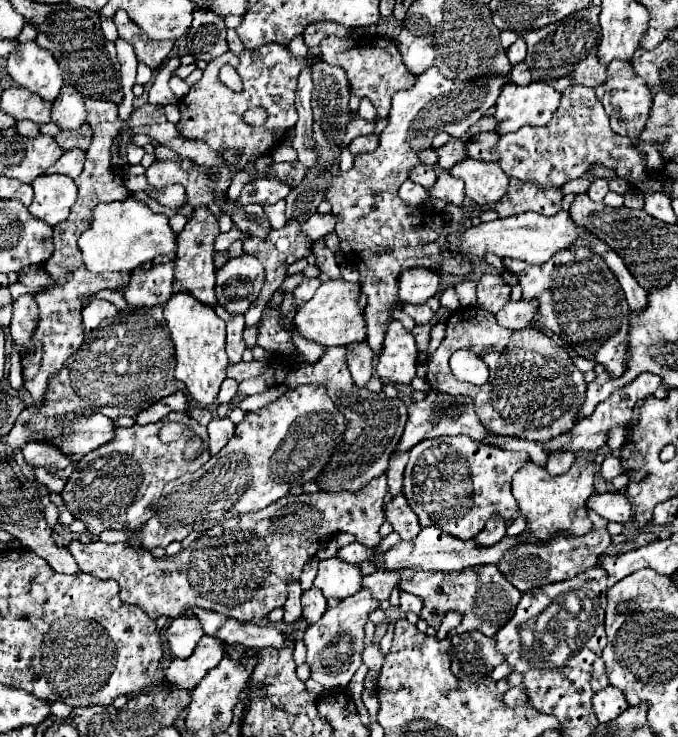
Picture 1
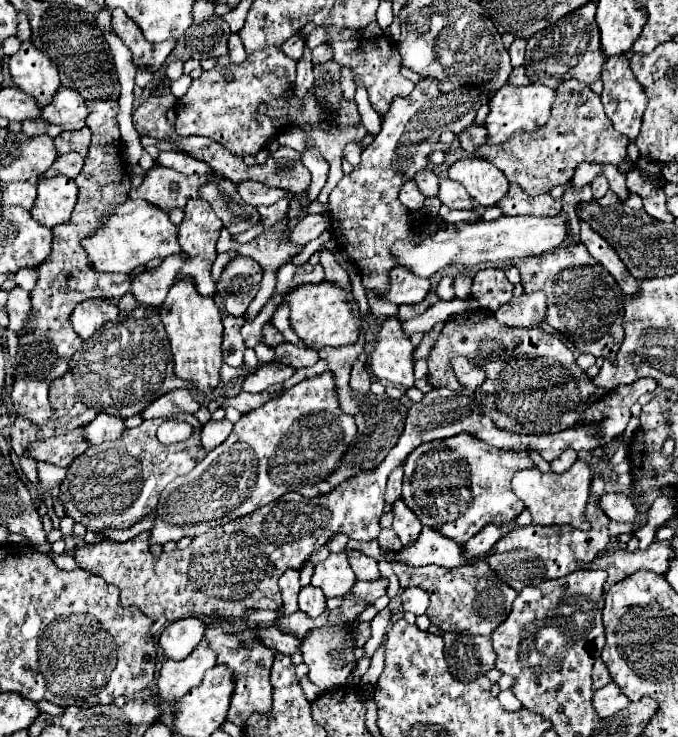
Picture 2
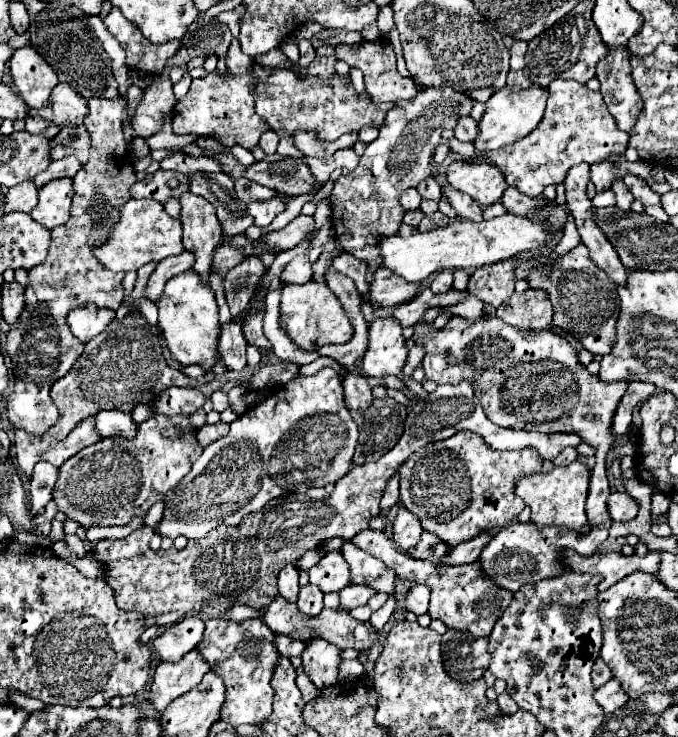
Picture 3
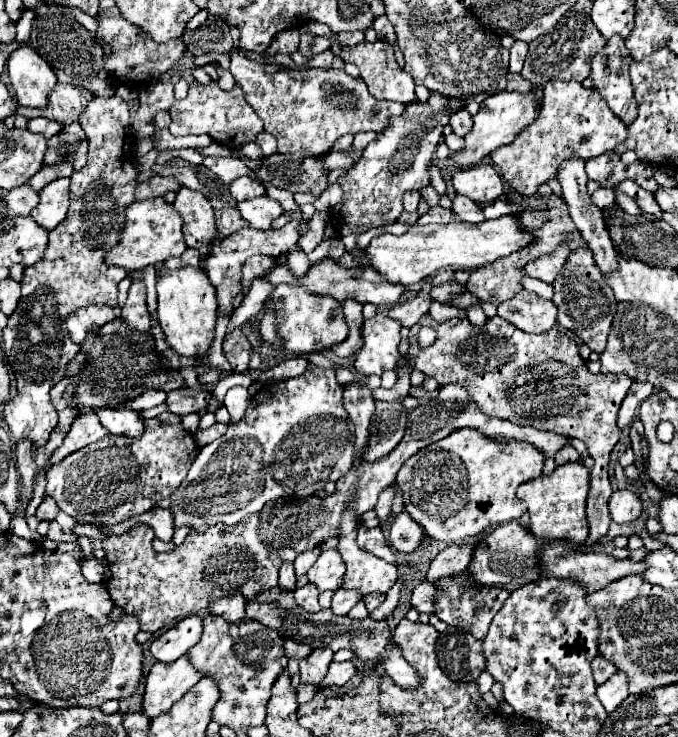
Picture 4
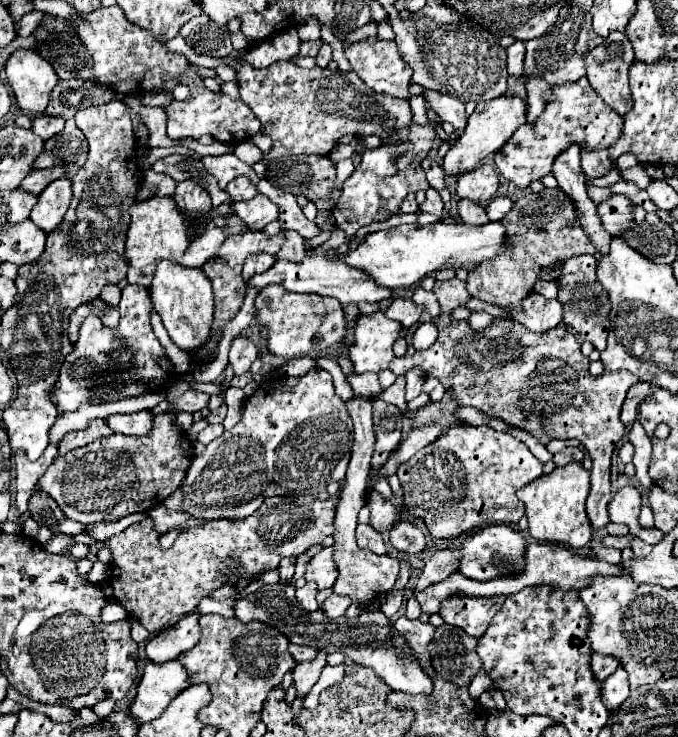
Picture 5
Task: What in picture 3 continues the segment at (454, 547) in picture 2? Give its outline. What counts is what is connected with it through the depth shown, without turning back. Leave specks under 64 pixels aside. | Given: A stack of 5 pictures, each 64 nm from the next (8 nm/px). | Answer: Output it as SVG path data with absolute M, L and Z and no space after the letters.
M422 532L420 544L416 544L416 548L412 548L412 552L408 552L408 554L412 558L424 558L424 560L440 562L444 552L448 552L448 544L444 544L442 540L436 540L436 536L432 536L430 532Z

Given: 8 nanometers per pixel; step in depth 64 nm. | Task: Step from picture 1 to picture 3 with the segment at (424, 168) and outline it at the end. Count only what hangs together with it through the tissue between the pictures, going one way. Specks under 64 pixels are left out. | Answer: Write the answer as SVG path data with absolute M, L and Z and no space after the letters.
M432 176L424 182L420 182L420 186L416 186L416 188L418 188L420 196L426 198L426 200L440 200L440 196L442 196L442 188Z

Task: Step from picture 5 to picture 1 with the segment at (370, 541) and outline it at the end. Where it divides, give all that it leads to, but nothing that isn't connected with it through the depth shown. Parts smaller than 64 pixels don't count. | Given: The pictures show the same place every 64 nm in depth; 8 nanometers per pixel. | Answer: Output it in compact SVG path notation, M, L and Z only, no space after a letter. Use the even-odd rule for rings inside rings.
M352 542L352 544L344 546L344 548L340 548L336 552L336 556L346 560L346 562L350 562L350 564L360 564L364 560L372 560L374 558L374 548L368 548L364 544L360 544L360 542ZM482 564L464 568L460 572L434 572L434 570L410 570L402 568L400 574L400 590L412 592L424 598L424 610L420 616L434 628L440 628L444 616L448 612L458 612L466 618L464 628L456 628L454 632L482 632L484 636L494 636L516 610L516 604L520 600L520 592L498 572L494 564Z

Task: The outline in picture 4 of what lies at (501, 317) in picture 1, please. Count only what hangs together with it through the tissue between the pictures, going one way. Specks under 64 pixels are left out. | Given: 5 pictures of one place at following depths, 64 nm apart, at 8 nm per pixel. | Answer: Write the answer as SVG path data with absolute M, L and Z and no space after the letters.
M520 292L508 304L498 306L498 316L512 322L524 332L542 334L556 326L558 306L552 300L544 300L534 292Z

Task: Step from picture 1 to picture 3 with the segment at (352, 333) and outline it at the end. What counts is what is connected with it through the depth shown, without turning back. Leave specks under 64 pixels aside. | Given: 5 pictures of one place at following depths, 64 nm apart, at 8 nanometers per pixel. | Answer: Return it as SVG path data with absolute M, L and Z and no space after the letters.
M324 282L286 284L280 298L280 320L288 338L302 350L320 350L326 344L344 344L352 338L352 326L344 314L340 300Z

